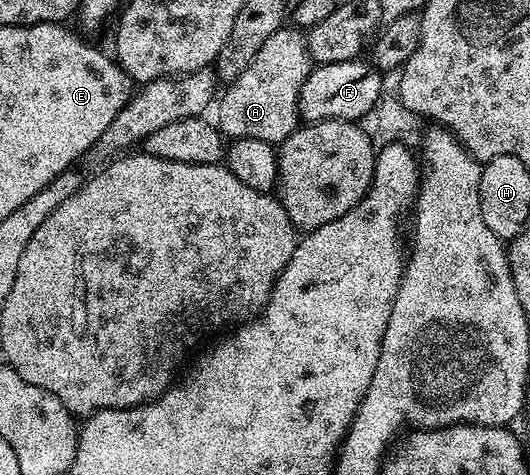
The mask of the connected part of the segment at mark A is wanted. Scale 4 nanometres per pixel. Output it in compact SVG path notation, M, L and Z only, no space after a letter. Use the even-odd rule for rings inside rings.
M288 24L281 26L278 32L274 32L274 36L270 36L270 40L266 40L266 44L262 44L262 48L258 48L258 56L250 60L246 72L242 72L238 80L227 83L225 90L228 91L225 94L223 91L219 95L220 115L214 118L214 122L220 133L228 140L253 138L254 140L266 140L273 144L285 142L301 125L298 96L302 92L302 84L306 84L306 76L312 70L313 65L305 31Z

